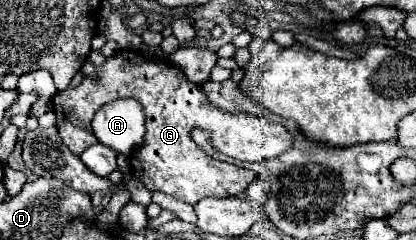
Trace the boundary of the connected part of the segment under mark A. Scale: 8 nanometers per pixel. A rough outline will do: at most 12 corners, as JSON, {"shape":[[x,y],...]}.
{"shape":[[115,99],[93,117],[93,133],[131,155],[145,135],[139,101]]}

